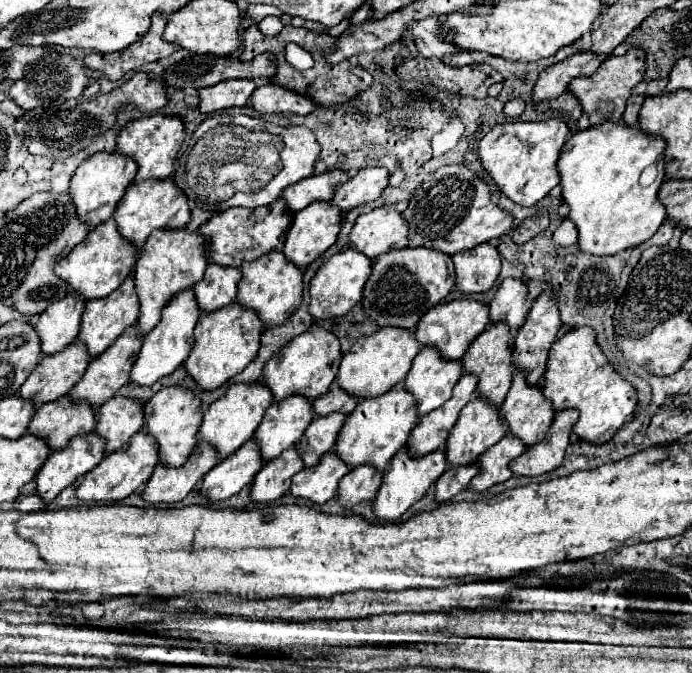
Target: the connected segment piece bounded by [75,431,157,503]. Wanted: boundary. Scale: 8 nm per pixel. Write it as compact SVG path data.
M139 431L137 435L131 437L131 441L125 447L121 447L115 453L105 455L105 459L97 467L93 467L93 471L85 473L83 479L79 481L79 485L75 487L75 495L87 503L121 501L149 481L155 465L157 465L157 445L155 445L153 437Z

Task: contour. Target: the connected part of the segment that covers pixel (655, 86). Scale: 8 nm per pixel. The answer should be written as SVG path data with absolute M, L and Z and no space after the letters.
M659 79L659 81L641 81L633 93L635 95L643 95L643 97L657 97L657 95L663 95L665 93L665 85L667 85L667 79Z

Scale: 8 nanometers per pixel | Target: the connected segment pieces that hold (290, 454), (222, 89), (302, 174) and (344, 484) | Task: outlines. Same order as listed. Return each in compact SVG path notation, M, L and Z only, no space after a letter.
M295 447L285 451L285 455L279 455L277 459L273 459L273 463L265 463L251 485L249 501L271 503L283 497L291 487L291 477L299 473L303 467L305 465Z
M231 79L213 87L205 87L199 91L199 111L203 115L211 115L229 107L243 107L253 91L255 83L251 79Z
M279 127L279 133L281 133L281 143L285 143L285 159L281 159L281 171L277 171L277 175L273 175L273 179L269 179L269 183L265 183L261 191L253 191L253 195L233 195L233 199L225 199L225 203L221 203L221 211L231 209L231 207L255 209L261 205L269 205L281 197L281 191L285 187L313 175L313 163L317 161L319 151L321 151L315 135L307 127Z
M361 465L351 469L339 481L339 503L345 509L351 509L359 503L373 501L379 491L381 479L383 479L383 473L373 469L371 465Z

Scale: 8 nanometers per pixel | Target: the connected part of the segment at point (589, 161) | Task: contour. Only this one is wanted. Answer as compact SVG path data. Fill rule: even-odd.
M603 123L589 127L585 131L573 133L561 147L557 161L557 171L563 187L563 203L569 207L567 219L571 219L579 231L579 249L593 255L617 255L623 249L633 249L655 235L655 231L665 221L665 207L657 199L659 185L663 183L663 171L659 171L655 183L649 189L640 185L643 171L663 159L665 143L653 135L643 133L637 127L627 127L623 123Z

